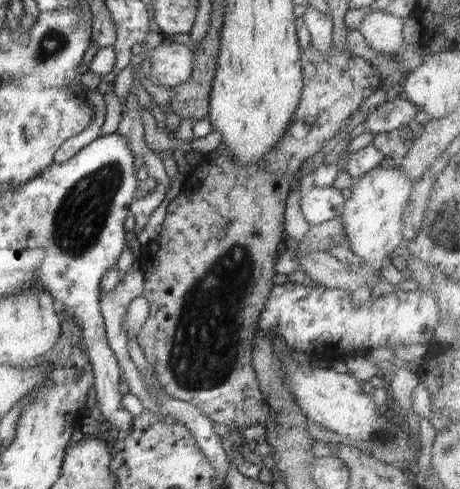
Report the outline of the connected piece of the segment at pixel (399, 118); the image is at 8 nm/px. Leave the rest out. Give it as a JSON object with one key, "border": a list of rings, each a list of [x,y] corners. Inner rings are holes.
{"border":[[[408,99],[383,101],[381,105],[374,108],[374,112],[368,114],[360,131],[372,132],[376,135],[406,128],[410,122],[415,121],[418,111],[419,108]]]}

